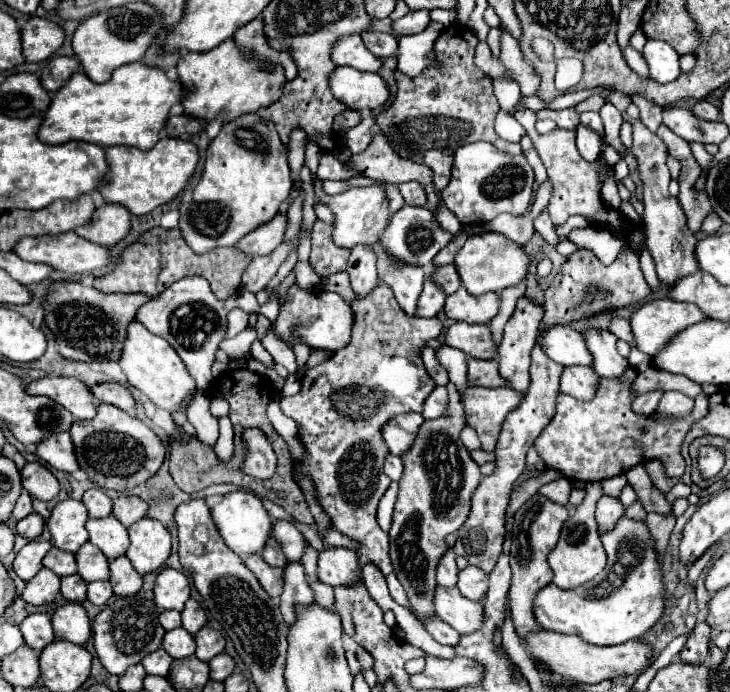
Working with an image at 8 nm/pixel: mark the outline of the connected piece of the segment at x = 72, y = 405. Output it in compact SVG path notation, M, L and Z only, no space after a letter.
M40 378L26 386L28 394L48 396L62 404L66 410L72 412L74 418L90 420L96 416L98 400L94 400L90 388L76 380L76 378Z

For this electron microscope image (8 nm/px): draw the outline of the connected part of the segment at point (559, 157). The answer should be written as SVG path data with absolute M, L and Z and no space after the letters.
M520 108L514 112L514 118L526 128L528 136L534 142L536 152L540 154L542 164L548 170L548 180L552 182L552 198L548 202L548 212L554 224L568 220L570 216L584 216L592 226L596 224L604 224L606 222L606 214L608 214L608 206L602 198L602 186L604 180L612 174L610 166L604 166L600 160L596 162L586 162L584 158L580 158L578 150L576 150L576 132L574 130L562 130L556 128L548 134L538 134L535 128L536 112L528 110L528 108Z

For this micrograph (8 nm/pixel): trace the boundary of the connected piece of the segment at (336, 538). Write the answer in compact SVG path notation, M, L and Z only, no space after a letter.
M328 530L326 532L324 546L342 546L342 548L350 548L352 552L356 552L356 548L358 548L356 540L350 540L348 536L342 536L342 532L338 532L338 530Z

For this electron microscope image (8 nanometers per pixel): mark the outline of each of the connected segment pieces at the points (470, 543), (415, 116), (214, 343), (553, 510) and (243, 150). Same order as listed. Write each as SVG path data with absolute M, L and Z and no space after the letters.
M536 340L536 346L532 350L532 366L530 366L532 382L530 382L530 388L524 394L522 404L514 412L510 412L508 418L506 418L500 440L496 444L496 470L494 470L494 474L484 476L482 482L478 484L478 488L474 490L470 516L464 522L464 526L456 532L458 540L454 544L454 552L464 556L472 566L478 566L488 574L496 566L496 560L498 560L498 556L502 552L504 514L506 514L506 508L508 508L508 498L510 498L510 492L514 488L514 482L524 472L526 452L534 444L534 440L540 436L540 432L554 418L554 412L556 412L554 400L556 400L556 396L560 392L558 386L560 386L562 370L564 370L564 366L554 364L554 360L550 360L542 352L542 348L538 348L538 340Z
M454 22L444 28L434 46L436 60L442 62L442 66L436 68L436 64L430 64L418 78L408 78L398 72L398 94L390 108L376 118L376 124L390 138L400 156L432 168L434 188L438 192L442 192L450 180L452 154L464 144L486 140L502 152L522 153L519 143L509 143L492 134L492 122L500 106L494 96L492 80L480 76L474 66L476 44L478 38L464 24Z
M190 276L190 278L174 282L170 288L166 288L158 296L158 300L152 298L148 304L144 304L138 310L136 320L142 322L150 332L162 336L178 352L178 356L186 364L188 372L194 376L198 390L208 392L212 386L210 368L216 360L220 342L224 340L224 334L226 334L228 312L238 306L238 296L254 296L254 294L240 292L240 294L228 298L226 302L222 302L210 292L210 286L204 278Z
M534 494L516 514L514 514L514 536L510 550L510 568L512 568L512 586L508 592L510 598L510 614L516 628L516 634L522 638L526 632L540 632L542 626L534 620L534 596L538 588L544 588L552 582L552 572L546 562L548 554L558 544L560 530L568 520L566 506L554 504L548 498Z
M256 112L238 116L238 120L232 120L230 124L224 124L218 138L214 138L206 152L206 164L204 174L200 182L196 184L192 192L190 208L188 204L180 206L180 230L188 242L188 246L196 254L206 254L214 248L226 248L236 246L240 238L244 238L248 232L252 232L262 222L268 222L282 204L284 198L288 198L292 190L292 176L288 166L288 148L282 144L274 124L262 120Z

